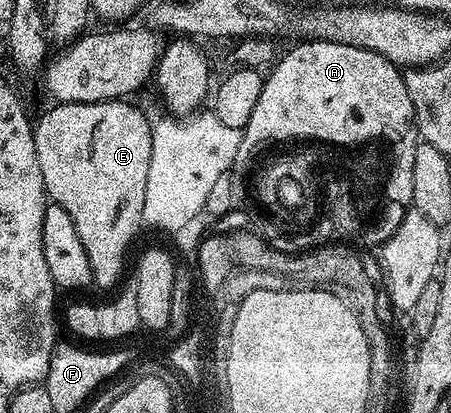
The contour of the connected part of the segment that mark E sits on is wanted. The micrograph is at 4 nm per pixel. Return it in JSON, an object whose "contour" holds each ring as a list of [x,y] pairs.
{"contour":[[[111,99],[105,103],[56,103],[40,120],[35,120],[32,136],[38,153],[38,169],[42,169],[44,188],[47,189],[51,202],[62,205],[62,209],[70,213],[70,221],[74,221],[74,229],[78,229],[82,249],[86,249],[86,257],[90,257],[92,281],[97,288],[112,287],[119,281],[120,274],[124,271],[124,258],[128,255],[128,246],[131,245],[136,230],[142,227],[143,197],[146,194],[146,177],[150,168],[152,128],[153,124],[132,104],[132,101],[118,99]]]}

